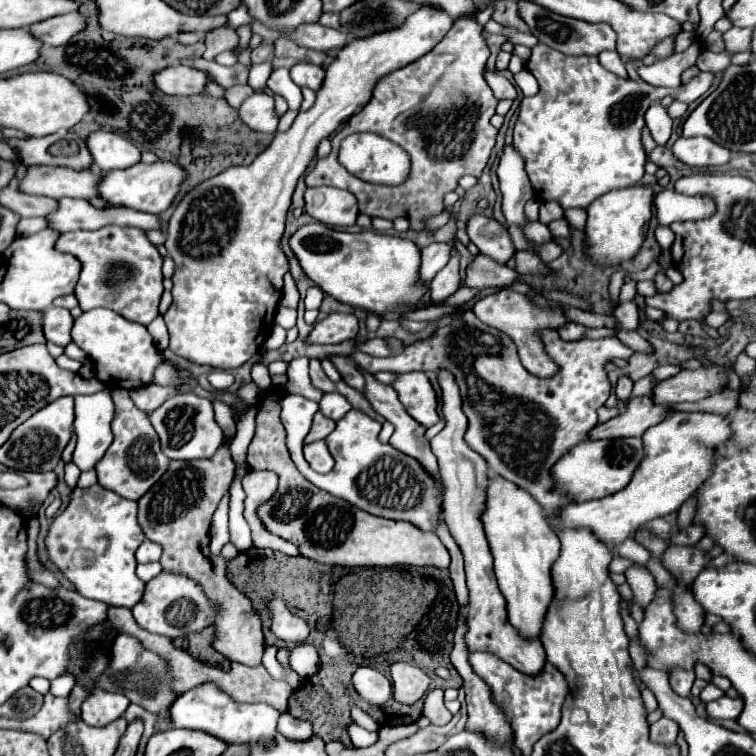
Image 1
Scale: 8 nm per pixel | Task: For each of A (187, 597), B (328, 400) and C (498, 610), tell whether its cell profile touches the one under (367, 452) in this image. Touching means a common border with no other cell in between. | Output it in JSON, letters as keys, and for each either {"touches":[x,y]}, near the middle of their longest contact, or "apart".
{"A":"apart","B":{"touches":[344,415]},"C":{"touches":[443,499]}}

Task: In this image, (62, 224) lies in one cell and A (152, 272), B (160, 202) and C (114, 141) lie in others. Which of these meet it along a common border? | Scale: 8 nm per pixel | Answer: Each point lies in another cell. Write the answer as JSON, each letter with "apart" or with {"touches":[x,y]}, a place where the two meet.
{"A":{"touches":[104,226]},"B":{"touches":[136,210]},"C":"apart"}

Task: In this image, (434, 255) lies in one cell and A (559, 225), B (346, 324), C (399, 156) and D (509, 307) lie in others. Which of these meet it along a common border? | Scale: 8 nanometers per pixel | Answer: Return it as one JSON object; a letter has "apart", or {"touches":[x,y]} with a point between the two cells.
{"A":"apart","B":"apart","C":"apart","D":"apart"}

